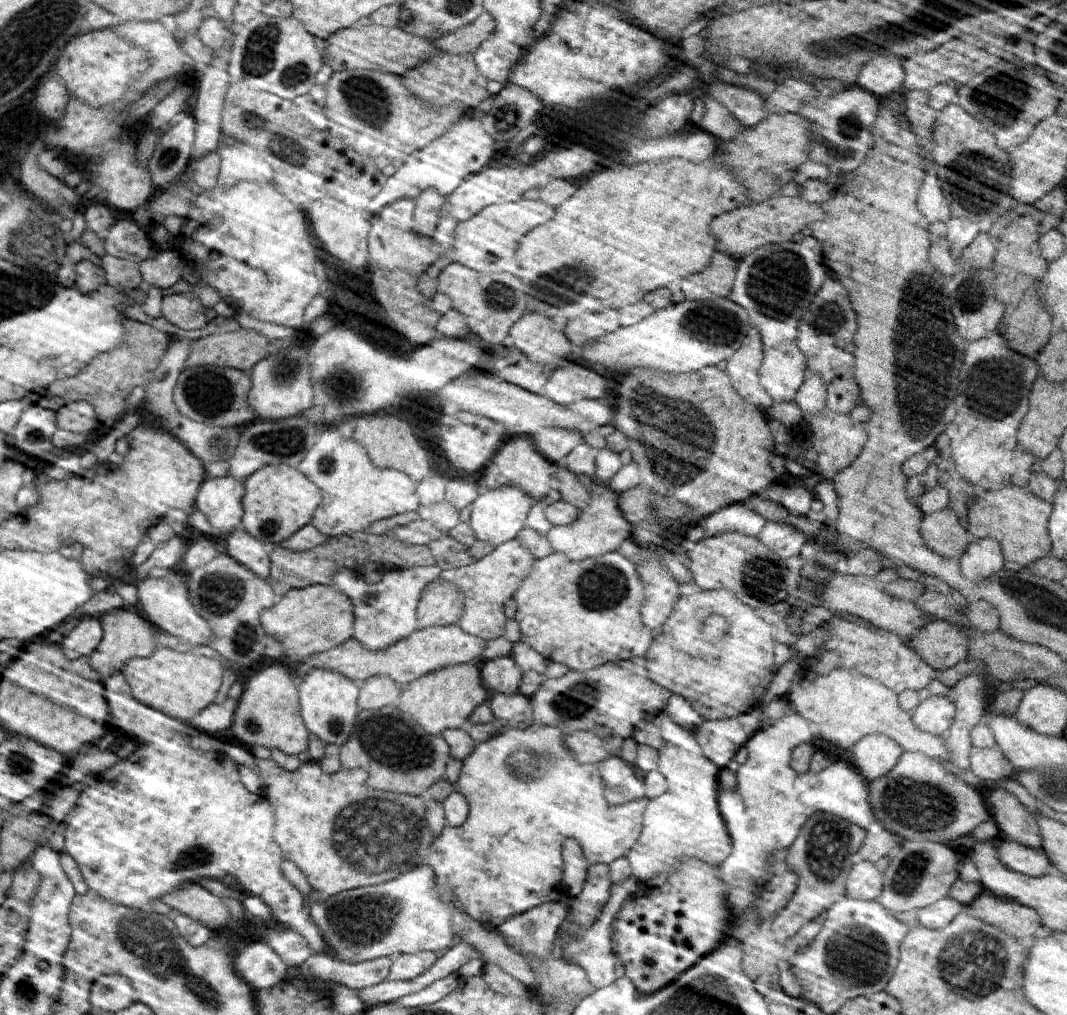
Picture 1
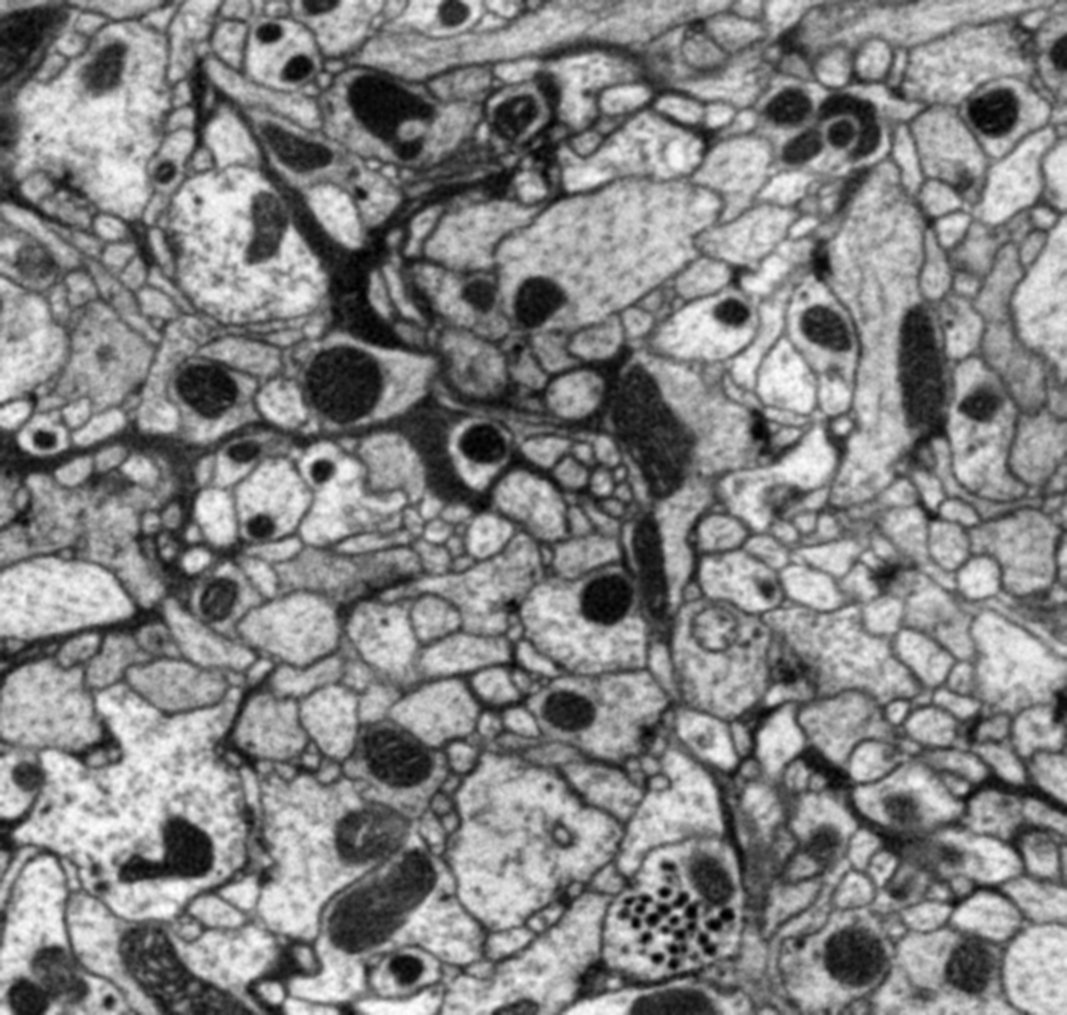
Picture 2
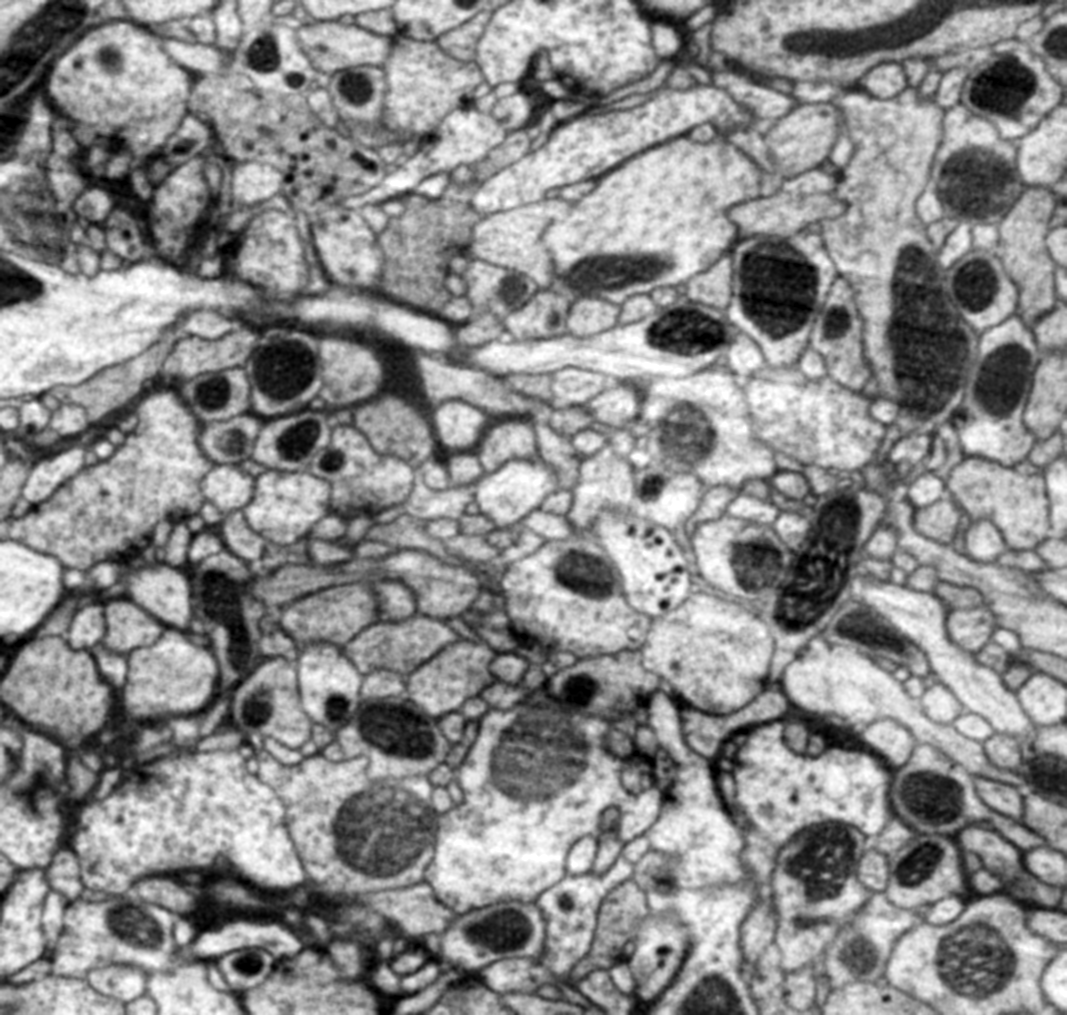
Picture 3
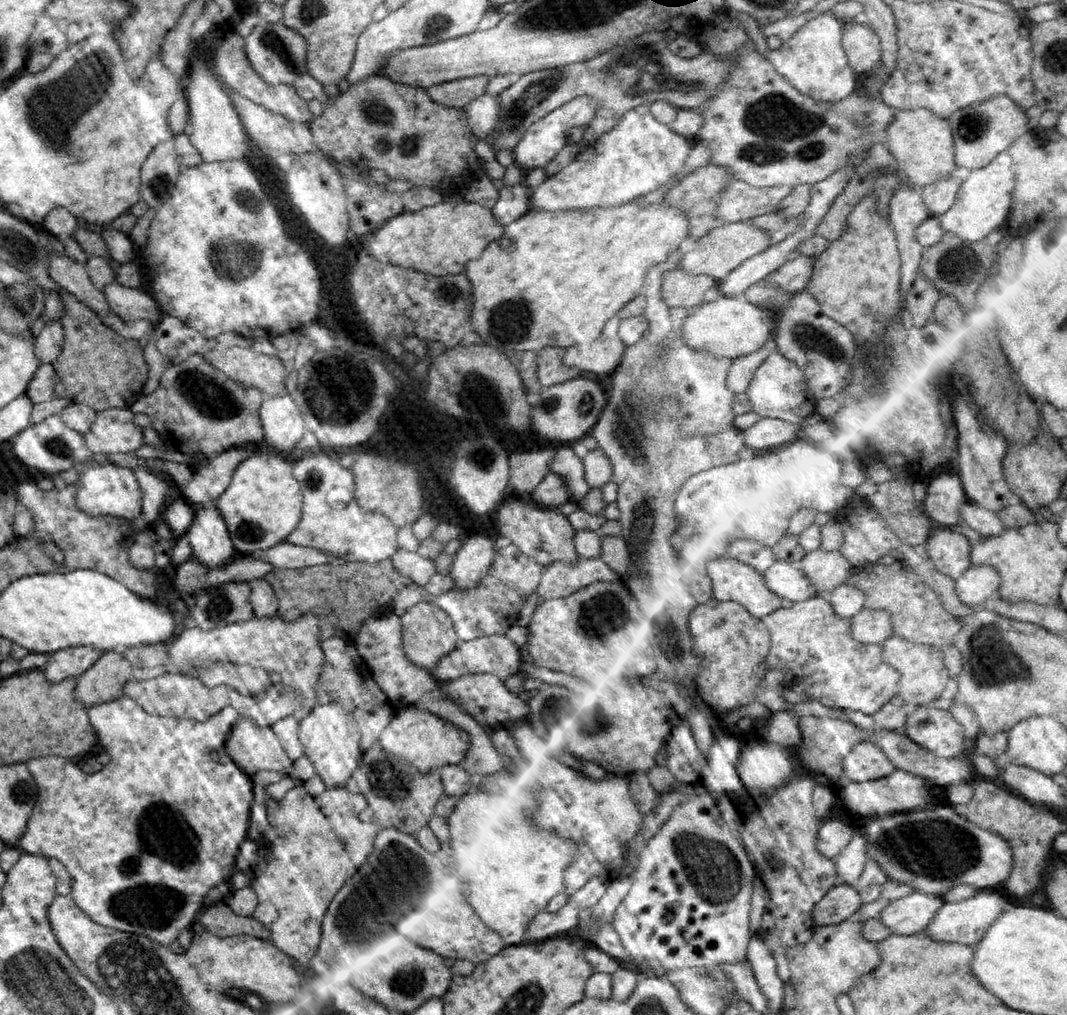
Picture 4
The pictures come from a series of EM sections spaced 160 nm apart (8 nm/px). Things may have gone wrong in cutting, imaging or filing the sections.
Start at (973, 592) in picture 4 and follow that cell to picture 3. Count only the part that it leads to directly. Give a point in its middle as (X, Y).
(984, 542)

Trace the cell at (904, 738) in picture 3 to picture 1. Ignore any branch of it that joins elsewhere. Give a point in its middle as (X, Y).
(875, 756)

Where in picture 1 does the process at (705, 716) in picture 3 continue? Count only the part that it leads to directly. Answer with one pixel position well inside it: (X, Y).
(720, 740)

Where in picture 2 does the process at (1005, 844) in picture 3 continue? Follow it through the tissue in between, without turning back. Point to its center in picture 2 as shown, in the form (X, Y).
(1042, 902)

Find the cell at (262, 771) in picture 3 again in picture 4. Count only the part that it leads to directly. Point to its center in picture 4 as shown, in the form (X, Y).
(321, 841)

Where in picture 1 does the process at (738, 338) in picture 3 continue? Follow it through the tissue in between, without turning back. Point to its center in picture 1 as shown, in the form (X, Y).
(743, 366)

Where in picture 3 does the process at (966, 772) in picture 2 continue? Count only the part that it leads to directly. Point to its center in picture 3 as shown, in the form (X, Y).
(1003, 752)

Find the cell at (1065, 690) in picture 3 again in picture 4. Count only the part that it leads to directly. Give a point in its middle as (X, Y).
(1043, 743)

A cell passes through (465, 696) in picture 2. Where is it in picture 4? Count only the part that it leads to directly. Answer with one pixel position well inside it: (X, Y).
(420, 737)

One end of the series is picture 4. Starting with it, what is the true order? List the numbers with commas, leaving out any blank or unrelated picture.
4, 2, 1, 3

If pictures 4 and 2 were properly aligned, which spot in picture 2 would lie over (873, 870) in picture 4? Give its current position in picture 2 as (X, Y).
(868, 875)

